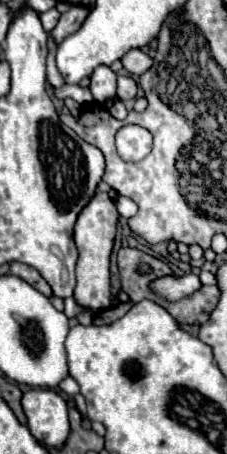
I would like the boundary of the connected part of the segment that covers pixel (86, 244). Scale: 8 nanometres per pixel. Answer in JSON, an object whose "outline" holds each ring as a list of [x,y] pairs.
{"outline":[[[96,192],[94,200],[90,200],[90,204],[80,212],[76,228],[74,228],[74,240],[78,246],[74,300],[92,312],[102,312],[102,310],[110,308],[110,304],[112,304],[110,254],[112,254],[112,246],[114,246],[116,222],[118,222],[118,212],[116,212],[112,198],[104,192]]]}

